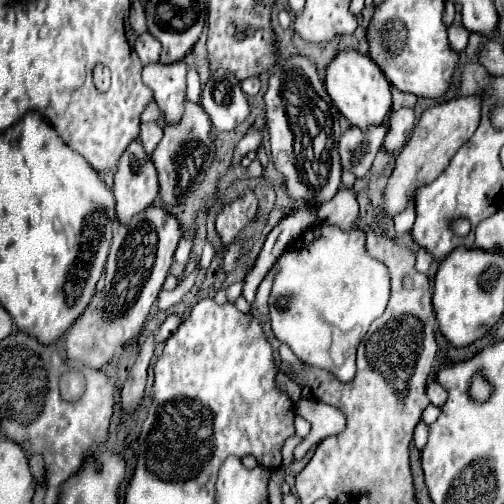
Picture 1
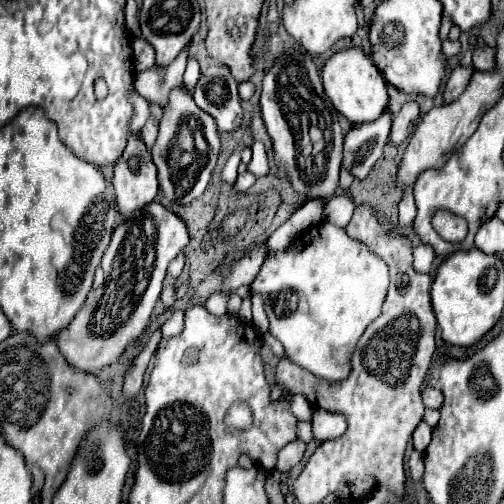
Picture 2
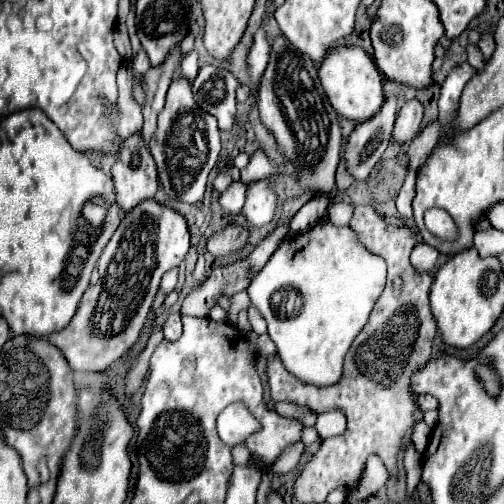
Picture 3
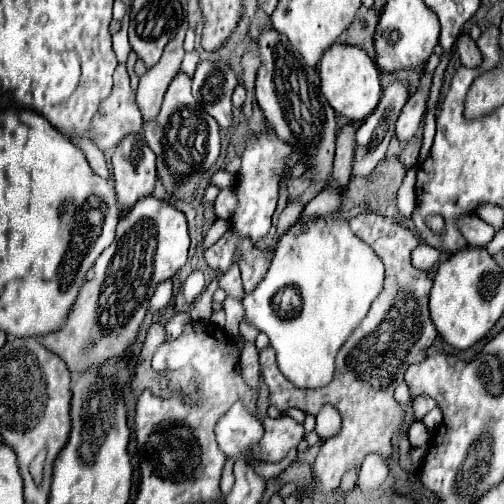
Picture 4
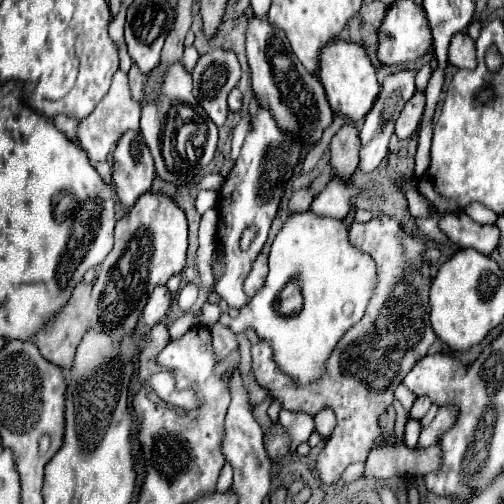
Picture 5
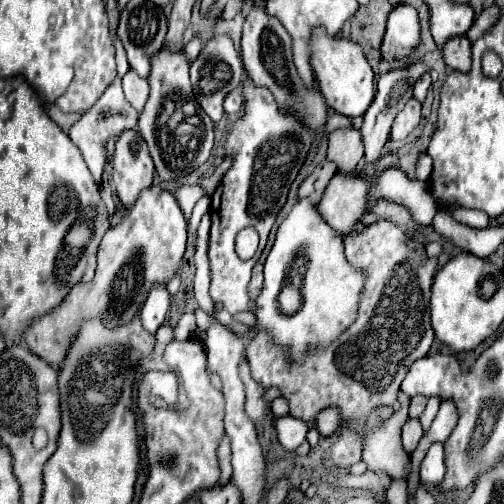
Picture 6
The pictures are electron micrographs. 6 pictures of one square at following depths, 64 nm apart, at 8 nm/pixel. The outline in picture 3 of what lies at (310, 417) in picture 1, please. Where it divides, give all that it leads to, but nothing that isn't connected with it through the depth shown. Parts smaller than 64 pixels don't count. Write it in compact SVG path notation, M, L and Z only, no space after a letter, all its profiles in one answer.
M326 410L322 414L318 414L318 420L316 420L316 430L320 434L322 440L326 438L332 438L332 436L338 436L344 432L344 414L340 410Z

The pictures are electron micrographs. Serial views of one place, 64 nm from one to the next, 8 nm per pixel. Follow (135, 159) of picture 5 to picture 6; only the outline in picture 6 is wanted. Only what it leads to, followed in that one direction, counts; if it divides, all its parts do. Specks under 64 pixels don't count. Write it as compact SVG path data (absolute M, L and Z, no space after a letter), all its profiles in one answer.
M136 130L122 132L112 156L112 182L116 186L116 194L120 202L130 208L138 194L152 184L154 162L148 154L148 146L144 138Z

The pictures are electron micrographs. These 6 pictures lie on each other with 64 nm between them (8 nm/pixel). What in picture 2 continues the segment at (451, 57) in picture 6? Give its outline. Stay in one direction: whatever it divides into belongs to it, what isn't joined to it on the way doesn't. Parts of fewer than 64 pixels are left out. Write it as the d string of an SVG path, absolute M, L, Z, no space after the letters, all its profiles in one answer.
M482 44L482 46L476 46L476 52L474 52L474 68L476 70L492 70L495 68L495 47L486 46L486 44Z

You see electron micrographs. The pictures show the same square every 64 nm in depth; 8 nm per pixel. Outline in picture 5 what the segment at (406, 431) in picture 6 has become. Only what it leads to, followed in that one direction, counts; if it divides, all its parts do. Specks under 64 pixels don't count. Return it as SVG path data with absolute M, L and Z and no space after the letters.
M408 420L406 422L406 430L404 430L404 444L408 448L416 448L416 442L418 442L418 436L420 436L420 430L422 430L422 424L418 420Z

